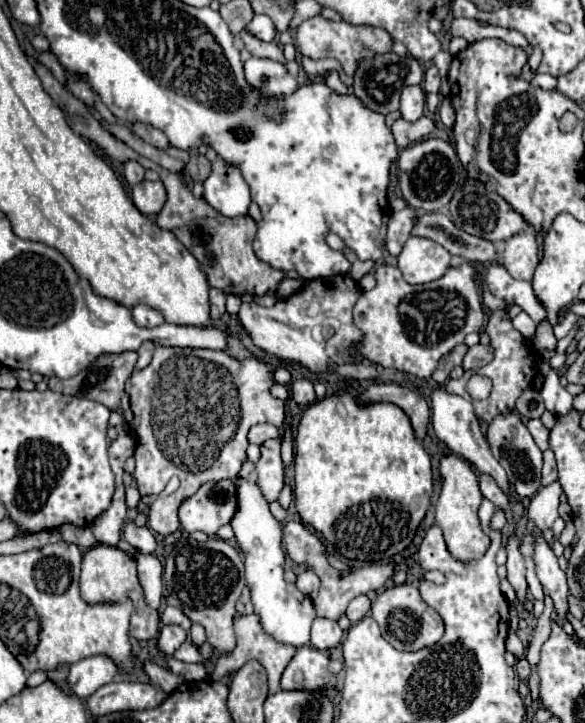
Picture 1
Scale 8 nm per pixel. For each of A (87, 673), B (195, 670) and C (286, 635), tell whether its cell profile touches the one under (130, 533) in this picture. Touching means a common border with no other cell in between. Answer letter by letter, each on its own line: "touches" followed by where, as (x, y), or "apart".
A: apart
B: apart
C: apart

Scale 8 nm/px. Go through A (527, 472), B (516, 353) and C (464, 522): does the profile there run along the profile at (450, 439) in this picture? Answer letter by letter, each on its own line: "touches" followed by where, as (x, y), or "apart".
A: touches (499, 463)
B: touches (466, 399)
C: touches (464, 459)

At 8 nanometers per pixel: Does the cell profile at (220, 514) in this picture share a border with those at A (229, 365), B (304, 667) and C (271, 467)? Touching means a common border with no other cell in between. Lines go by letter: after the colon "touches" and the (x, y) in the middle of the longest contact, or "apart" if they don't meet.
A: touches (194, 492)
B: apart
C: apart

